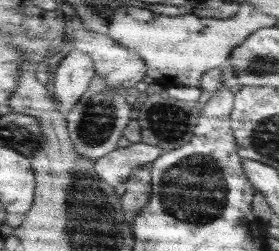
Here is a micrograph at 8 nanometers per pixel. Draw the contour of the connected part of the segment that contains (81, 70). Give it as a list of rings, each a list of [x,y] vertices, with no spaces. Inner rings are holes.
[[[74,49],[60,58],[53,74],[51,81],[54,100],[60,104],[60,108],[64,108],[64,112],[76,104],[95,75],[90,56]]]

